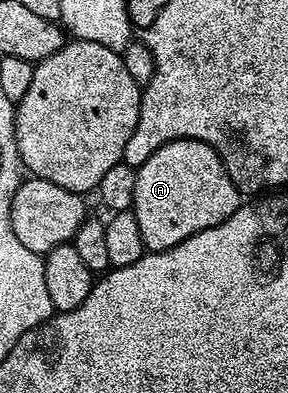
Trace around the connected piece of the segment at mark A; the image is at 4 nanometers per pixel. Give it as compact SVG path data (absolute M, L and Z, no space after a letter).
M181 139L162 145L143 165L135 169L135 204L133 212L137 219L137 227L141 227L143 248L148 253L160 253L185 239L189 235L197 235L197 231L205 231L209 227L217 227L241 204L239 186L233 183L225 163L219 158L219 153L200 141Z

